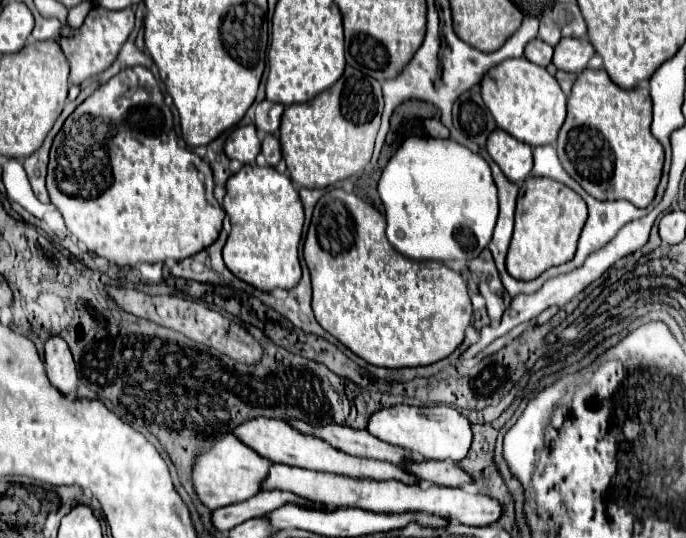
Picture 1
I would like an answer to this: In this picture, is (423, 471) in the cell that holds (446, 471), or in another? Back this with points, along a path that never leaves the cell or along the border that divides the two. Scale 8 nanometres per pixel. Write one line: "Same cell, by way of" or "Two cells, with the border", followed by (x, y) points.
Same cell, by way of (434, 471)

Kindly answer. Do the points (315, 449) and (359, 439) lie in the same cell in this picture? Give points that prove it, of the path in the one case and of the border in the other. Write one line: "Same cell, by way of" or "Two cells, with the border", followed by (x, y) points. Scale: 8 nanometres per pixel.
Two cells, with the border (296, 430), (305, 436), (319, 437), (321, 440), (327, 441), (327, 444), (332, 445), (333, 448), (342, 450), (351, 456), (378, 460)

